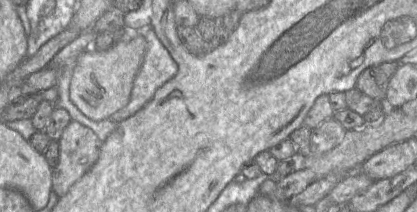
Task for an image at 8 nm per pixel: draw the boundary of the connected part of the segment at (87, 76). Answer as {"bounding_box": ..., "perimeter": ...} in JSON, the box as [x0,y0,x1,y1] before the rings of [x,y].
{"bounding_box":[70,32,147,121],"perimeter":[[[132,32],[105,51],[87,49],[77,58],[70,82],[70,99],[76,107],[94,121],[111,118],[124,108],[131,96],[134,79],[141,67],[147,42],[141,33]]]}

